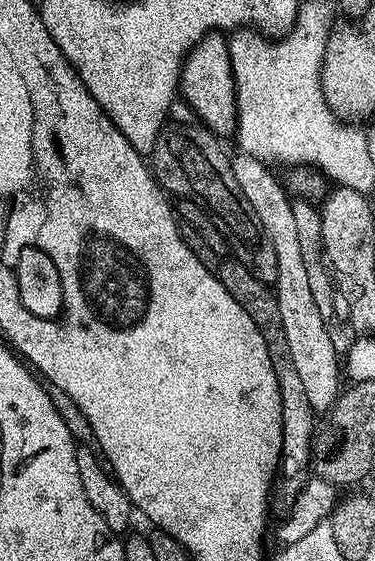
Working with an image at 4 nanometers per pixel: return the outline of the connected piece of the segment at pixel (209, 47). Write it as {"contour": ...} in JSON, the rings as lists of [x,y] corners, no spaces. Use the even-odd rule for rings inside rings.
{"contour":[[[212,33],[187,54],[183,74],[179,76],[181,95],[195,111],[195,118],[216,136],[229,136],[236,130],[238,105],[235,95],[234,70],[231,67],[228,40],[222,34]]]}

